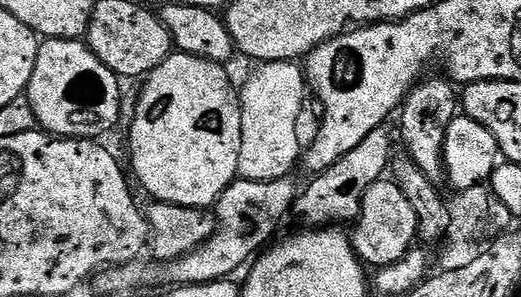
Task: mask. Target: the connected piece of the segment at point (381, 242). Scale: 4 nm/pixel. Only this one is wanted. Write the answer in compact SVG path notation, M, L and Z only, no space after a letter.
M384 178L373 182L373 186L365 190L363 208L359 211L354 228L353 243L356 254L364 265L371 267L372 264L372 269L378 270L402 260L411 251L419 235L417 210L413 210L413 202L409 202L409 198L401 194L394 179Z

